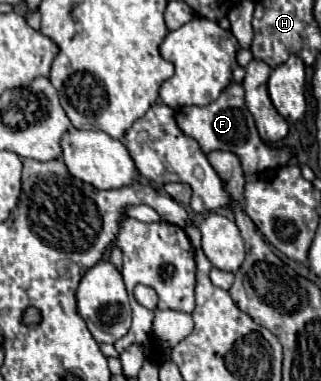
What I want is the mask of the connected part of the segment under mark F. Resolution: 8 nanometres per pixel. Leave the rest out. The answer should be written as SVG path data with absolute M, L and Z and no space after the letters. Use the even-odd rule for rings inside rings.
M229 83L221 97L205 107L181 107L175 113L177 119L177 127L191 139L195 139L201 147L203 153L211 153L215 149L221 151L231 151L239 157L245 175L255 175L261 173L265 169L279 169L285 167L287 161L293 157L293 151L289 147L271 147L267 145L255 127L255 121L249 113L249 109L245 107L245 99L243 99L243 87L239 83Z

